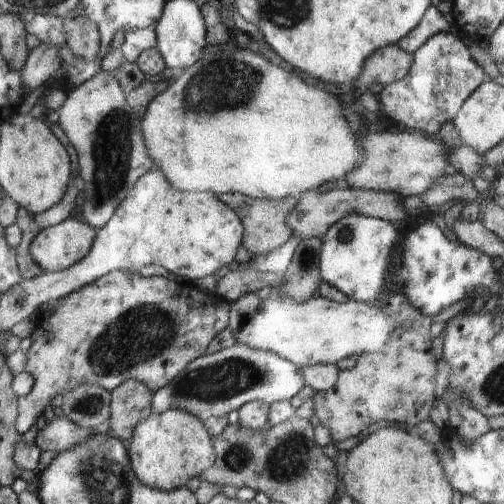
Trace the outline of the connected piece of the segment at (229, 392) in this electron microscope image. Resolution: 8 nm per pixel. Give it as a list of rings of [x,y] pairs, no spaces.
[[[236,343],[216,353],[206,353],[181,371],[164,388],[154,394],[154,413],[166,410],[186,410],[196,418],[206,421],[212,417],[227,416],[246,402],[274,402],[290,400],[305,386],[299,368],[278,354],[256,350],[246,344]]]

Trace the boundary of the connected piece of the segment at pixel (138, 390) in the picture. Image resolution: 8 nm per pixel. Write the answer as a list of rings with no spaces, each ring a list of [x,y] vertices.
[[[138,380],[122,382],[111,393],[110,418],[106,423],[111,434],[124,444],[132,439],[138,422],[150,417],[152,394]]]

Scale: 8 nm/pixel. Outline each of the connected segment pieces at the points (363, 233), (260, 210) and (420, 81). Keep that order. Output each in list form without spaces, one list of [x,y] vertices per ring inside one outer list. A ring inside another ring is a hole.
[[[362,214],[343,217],[337,225],[329,226],[322,238],[321,277],[349,299],[374,304],[386,284],[390,268],[390,252],[396,244],[396,230],[389,221]]]
[[[220,194],[218,198],[222,198],[228,206],[234,206],[242,222],[246,222],[246,250],[251,256],[272,252],[293,237],[294,232],[290,230],[288,220],[289,215],[297,207],[298,200],[292,197],[280,200],[254,199],[242,194]]]
[[[438,33],[413,55],[413,66],[410,74],[402,81],[391,83],[379,94],[378,104],[381,108],[390,108],[398,112],[406,104],[410,116],[392,116],[392,120],[408,128],[420,131],[430,137],[436,137],[438,130],[446,122],[453,121],[461,110],[463,103],[482,85],[484,72],[472,60],[468,48],[453,33]],[[398,108],[398,110],[396,110]]]

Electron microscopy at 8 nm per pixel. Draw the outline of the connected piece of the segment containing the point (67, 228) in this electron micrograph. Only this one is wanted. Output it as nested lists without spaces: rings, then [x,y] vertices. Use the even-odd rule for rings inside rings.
[[[69,217],[59,224],[42,229],[35,240],[32,240],[28,249],[32,259],[42,270],[57,272],[70,269],[70,266],[83,261],[89,255],[96,240],[96,232],[93,227],[90,227],[88,223],[80,222],[77,217]]]

